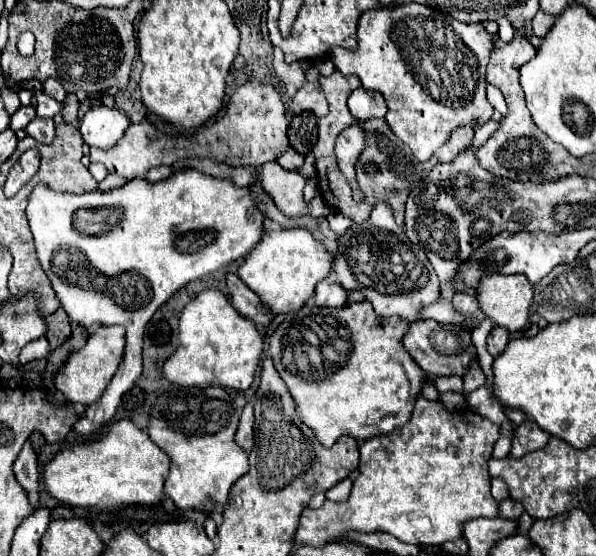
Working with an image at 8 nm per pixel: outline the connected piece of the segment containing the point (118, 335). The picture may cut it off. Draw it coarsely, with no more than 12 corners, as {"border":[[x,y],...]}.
{"border":[[97,327],[55,375],[71,403],[95,403],[125,353],[125,327]]}

